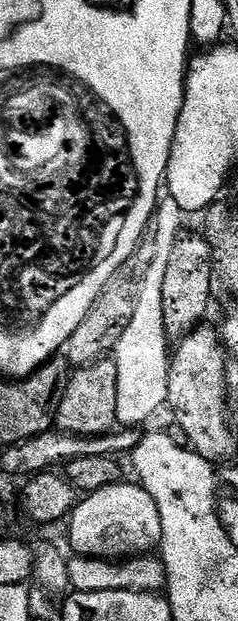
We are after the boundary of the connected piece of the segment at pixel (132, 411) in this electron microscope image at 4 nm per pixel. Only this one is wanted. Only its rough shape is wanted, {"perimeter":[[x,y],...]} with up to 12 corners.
{"perimeter":[[158,201],[155,260],[115,347],[117,420],[140,427],[169,400],[163,275],[183,230]]}

